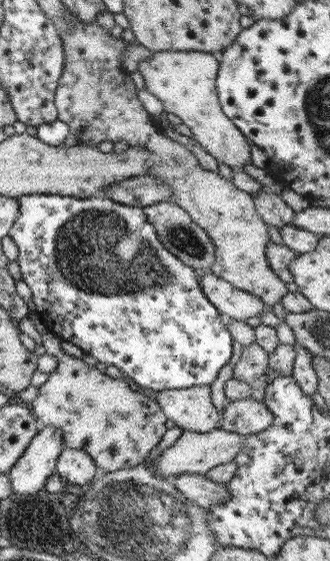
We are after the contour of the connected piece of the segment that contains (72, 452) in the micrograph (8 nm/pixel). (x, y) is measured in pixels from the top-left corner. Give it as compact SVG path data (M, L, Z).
M64 448L59 454L54 473L69 484L87 487L100 472L84 450Z

